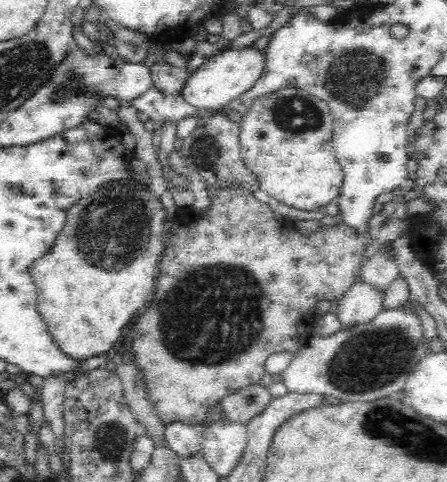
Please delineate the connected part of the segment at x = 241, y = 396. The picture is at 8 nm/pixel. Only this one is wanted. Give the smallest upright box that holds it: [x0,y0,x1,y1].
[220,383,272,424]

